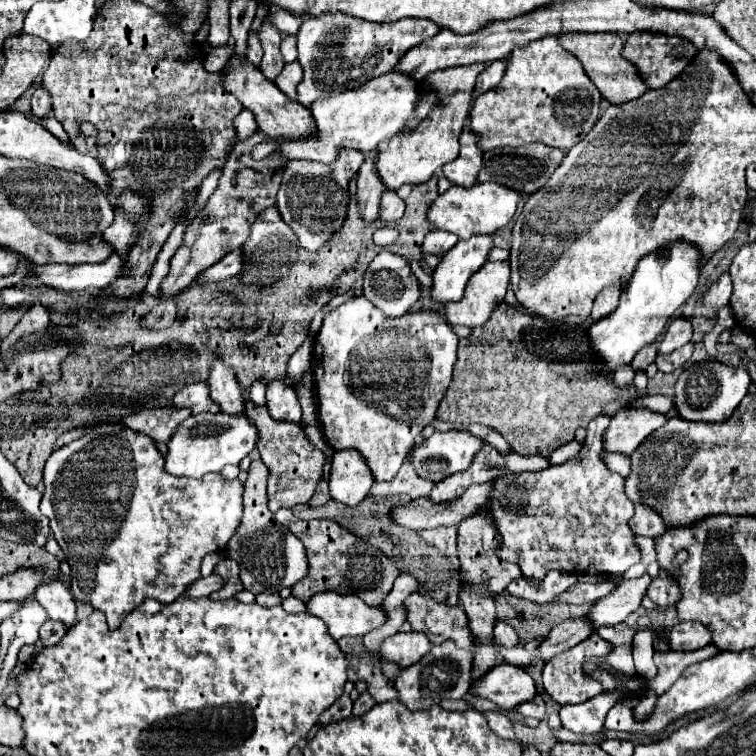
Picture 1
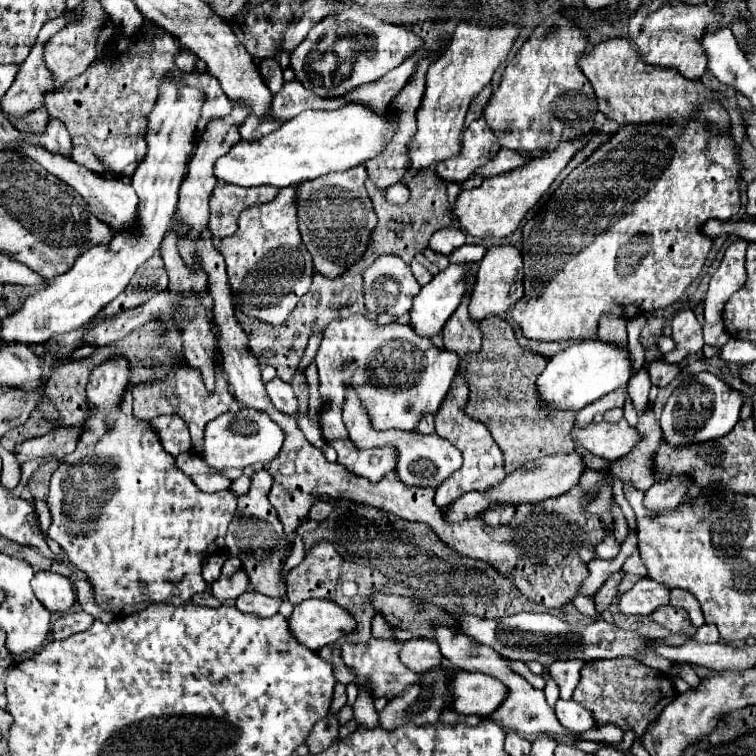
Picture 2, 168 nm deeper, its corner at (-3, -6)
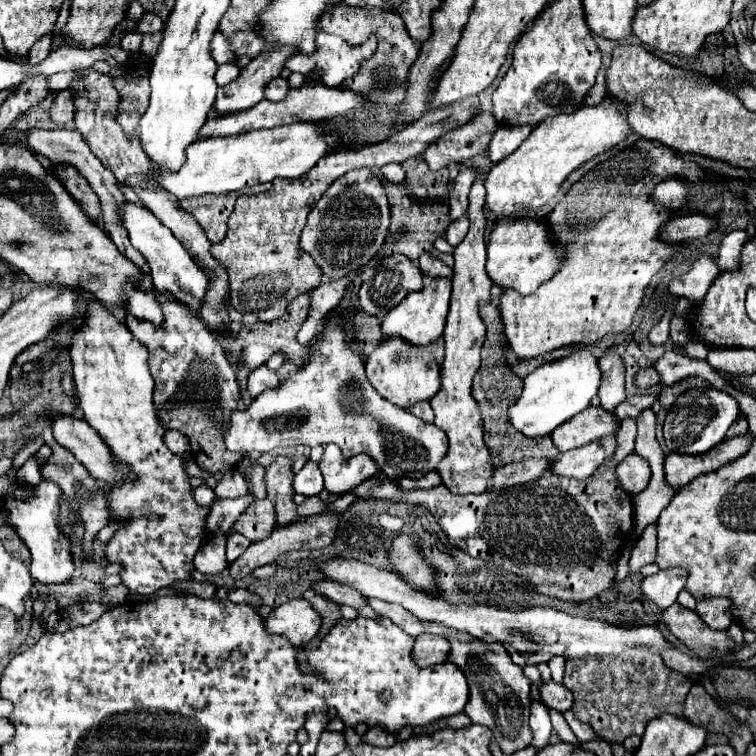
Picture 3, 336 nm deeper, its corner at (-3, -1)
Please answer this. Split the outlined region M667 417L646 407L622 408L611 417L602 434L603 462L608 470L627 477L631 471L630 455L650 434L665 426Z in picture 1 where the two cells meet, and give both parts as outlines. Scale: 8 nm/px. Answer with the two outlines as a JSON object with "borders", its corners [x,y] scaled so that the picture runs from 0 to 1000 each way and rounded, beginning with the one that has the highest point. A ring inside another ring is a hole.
{"borders":[[[[854,538],[820,541],[796,574],[798,597],[836,602],[860,574],[880,563],[882,552]]],[[[798,597],[799,615],[808,624],[816,624],[820,630],[829,631],[835,623],[833,603],[820,599],[807,599]]]]}

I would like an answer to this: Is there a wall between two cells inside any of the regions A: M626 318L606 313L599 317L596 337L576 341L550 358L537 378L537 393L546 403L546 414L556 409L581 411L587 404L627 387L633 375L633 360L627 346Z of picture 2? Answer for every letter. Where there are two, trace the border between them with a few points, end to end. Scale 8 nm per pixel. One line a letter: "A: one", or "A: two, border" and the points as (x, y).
A: two, border (595, 338), (611, 342), (626, 345)

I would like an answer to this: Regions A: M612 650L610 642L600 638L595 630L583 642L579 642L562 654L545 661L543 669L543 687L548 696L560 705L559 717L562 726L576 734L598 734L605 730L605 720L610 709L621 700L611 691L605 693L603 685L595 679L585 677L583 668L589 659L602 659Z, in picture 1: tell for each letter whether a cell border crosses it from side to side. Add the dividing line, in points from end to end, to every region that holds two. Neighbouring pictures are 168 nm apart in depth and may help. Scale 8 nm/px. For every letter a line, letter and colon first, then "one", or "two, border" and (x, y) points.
A: two, border (603, 691), (577, 703), (560, 705)

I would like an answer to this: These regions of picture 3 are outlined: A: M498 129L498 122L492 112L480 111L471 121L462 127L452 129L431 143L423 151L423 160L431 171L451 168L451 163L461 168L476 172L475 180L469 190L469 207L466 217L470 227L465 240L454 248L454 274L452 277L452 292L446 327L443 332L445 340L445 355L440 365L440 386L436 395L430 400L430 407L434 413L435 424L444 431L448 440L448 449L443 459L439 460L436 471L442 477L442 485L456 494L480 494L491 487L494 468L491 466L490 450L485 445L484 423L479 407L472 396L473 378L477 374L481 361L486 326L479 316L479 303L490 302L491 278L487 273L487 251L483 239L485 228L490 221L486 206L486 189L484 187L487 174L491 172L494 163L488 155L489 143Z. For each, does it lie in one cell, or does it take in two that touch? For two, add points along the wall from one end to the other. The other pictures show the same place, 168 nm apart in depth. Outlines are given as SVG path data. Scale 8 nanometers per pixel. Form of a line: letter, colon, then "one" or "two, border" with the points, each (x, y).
A: two, border (487, 151), (484, 150), (465, 158), (458, 165)

